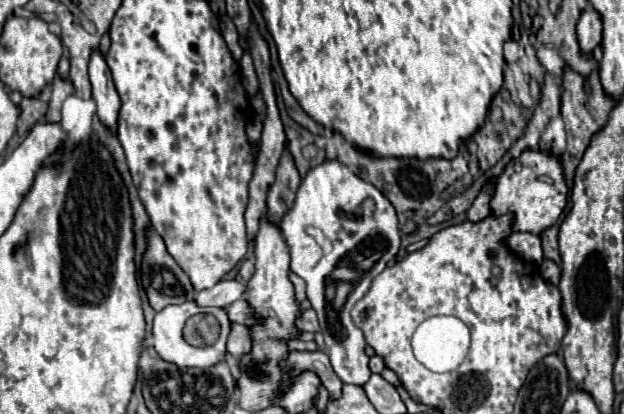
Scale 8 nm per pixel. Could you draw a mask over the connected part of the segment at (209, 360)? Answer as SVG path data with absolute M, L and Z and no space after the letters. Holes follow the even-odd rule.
M188 301L188 303L180 303L180 305L168 305L166 309L158 311L156 317L154 317L154 329L152 329L152 335L154 335L154 349L158 353L158 357L162 357L164 361L168 363L174 363L178 367L210 367L210 365L216 365L222 357L224 357L224 351L226 351L226 339L228 339L228 331L230 331L230 321L226 317L226 311L224 309L218 309L218 307L198 307L194 301ZM196 313L210 313L218 319L220 323L220 337L214 345L208 345L208 347L192 347L184 341L184 335L182 335L182 329L186 325L186 321L196 315Z

